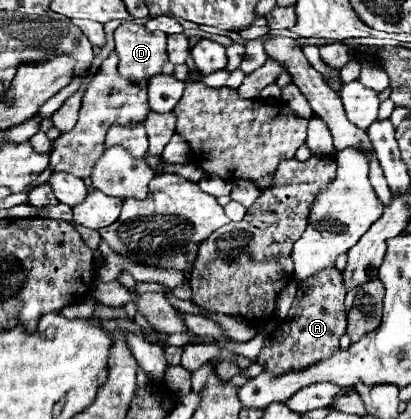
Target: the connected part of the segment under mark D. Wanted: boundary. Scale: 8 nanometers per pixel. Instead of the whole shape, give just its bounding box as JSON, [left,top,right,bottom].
[114,22,168,82]

